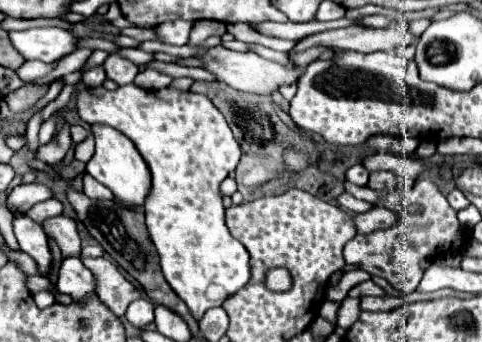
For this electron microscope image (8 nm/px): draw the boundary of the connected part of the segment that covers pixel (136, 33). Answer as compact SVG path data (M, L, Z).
M135 26L121 28L121 34L123 36L131 36L135 40L139 40L139 42L143 42L143 40L155 40L155 34L151 30L143 30L143 28L135 28Z

